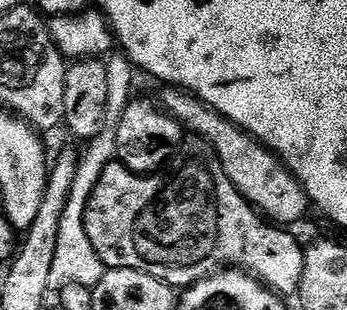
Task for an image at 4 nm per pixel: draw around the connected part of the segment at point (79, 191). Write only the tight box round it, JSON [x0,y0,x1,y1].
[50,52,135,288]

